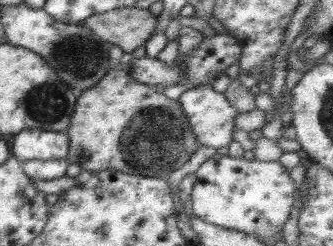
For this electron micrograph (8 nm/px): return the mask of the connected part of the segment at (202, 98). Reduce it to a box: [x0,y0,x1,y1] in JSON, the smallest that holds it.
[177,86,236,148]

